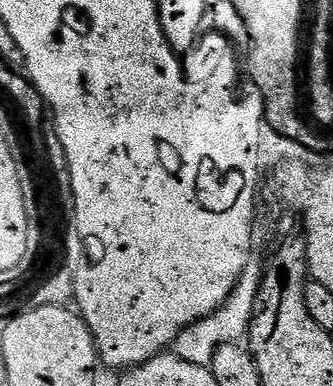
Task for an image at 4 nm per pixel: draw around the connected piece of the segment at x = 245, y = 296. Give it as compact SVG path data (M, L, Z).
M253 257L248 260L246 269L238 281L238 285L225 303L205 319L198 320L194 325L190 325L178 333L178 337L173 341L170 351L193 365L200 365L211 368L214 355L222 345L227 343L240 343L248 334L252 327L252 316L256 314L260 289L264 282L264 267L259 263L259 258Z

